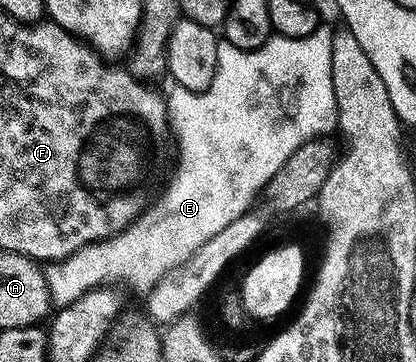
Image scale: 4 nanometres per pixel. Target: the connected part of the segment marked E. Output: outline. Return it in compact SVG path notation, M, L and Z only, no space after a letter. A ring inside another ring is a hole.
M322 24L314 32L310 32L310 36L305 38L281 38L273 36L268 41L262 43L257 50L243 50L242 48L234 48L234 44L218 41L216 56L216 75L212 78L212 83L203 90L201 94L190 92L186 88L173 85L172 91L167 91L166 101L168 103L168 120L170 123L170 134L174 139L174 146L180 149L180 159L176 162L176 175L173 176L172 182L165 190L162 198L155 202L136 219L135 222L129 223L125 229L119 233L113 234L109 238L103 238L97 242L89 242L74 253L68 254L67 257L51 261L44 270L44 278L47 280L49 301L55 307L69 306L74 300L80 299L87 290L93 290L97 286L120 284L122 282L130 286L133 292L140 297L140 300L147 298L157 282L168 272L168 270L179 266L186 259L190 258L199 246L210 240L216 233L221 232L231 221L245 213L249 209L248 206L252 202L252 197L259 195L264 189L264 185L271 180L274 172L278 172L278 168L282 168L282 164L286 164L286 160L290 160L290 156L294 152L298 152L298 148L302 148L302 144L319 139L328 129L333 129L336 121L336 101L334 100L334 84L332 83L332 73L330 72L330 52L332 51L332 30L327 25Z

